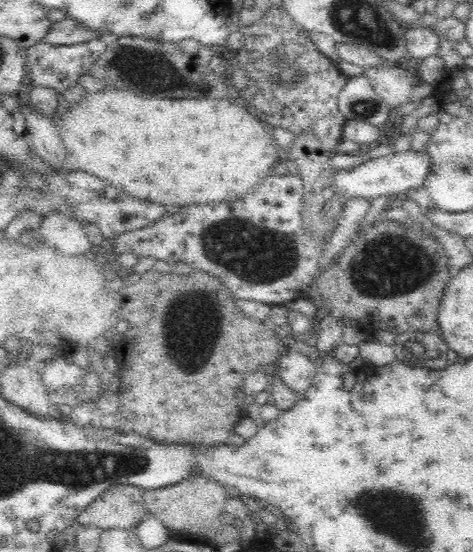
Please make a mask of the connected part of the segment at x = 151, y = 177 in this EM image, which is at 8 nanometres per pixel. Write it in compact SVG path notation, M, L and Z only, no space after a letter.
M102 88L101 91L87 94L87 97L79 103L70 105L61 118L57 118L57 134L63 141L63 146L69 158L77 166L77 170L91 173L111 186L120 189L139 200L156 202L164 206L174 205L184 207L185 205L205 204L205 202L229 202L229 200L239 199L245 193L257 187L266 176L272 174L273 167L280 161L278 158L279 146L273 140L270 128L261 122L256 113L237 99L225 100L203 100L193 98L193 100L171 100L171 98L139 98L132 92L119 90L117 88Z

